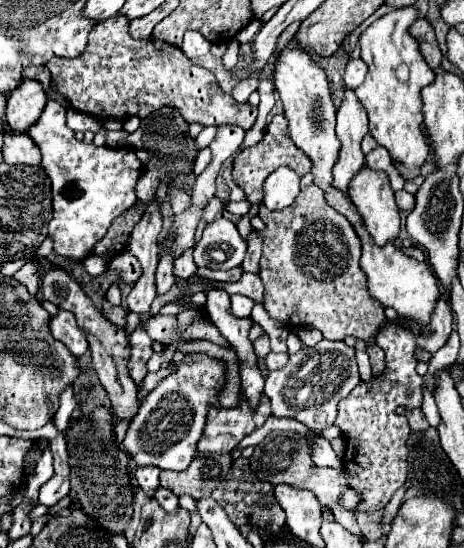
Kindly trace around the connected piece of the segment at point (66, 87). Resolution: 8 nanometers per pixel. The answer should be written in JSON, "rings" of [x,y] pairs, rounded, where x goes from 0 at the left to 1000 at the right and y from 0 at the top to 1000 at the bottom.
{"rings":[[[244,29],[209,40],[200,58],[192,58],[188,88],[166,106],[110,106],[101,124],[114,146],[114,161],[101,168],[106,179],[136,175],[162,201],[205,212],[213,219],[304,212],[347,193],[377,193],[394,215],[412,223],[442,226],[442,201],[472,201],[481,226],[545,230],[554,215],[554,197],[537,190],[511,190],[494,172],[476,164],[463,139],[412,117],[399,95],[381,84],[334,73],[287,73],[278,66],[278,36],[269,29]]]}

